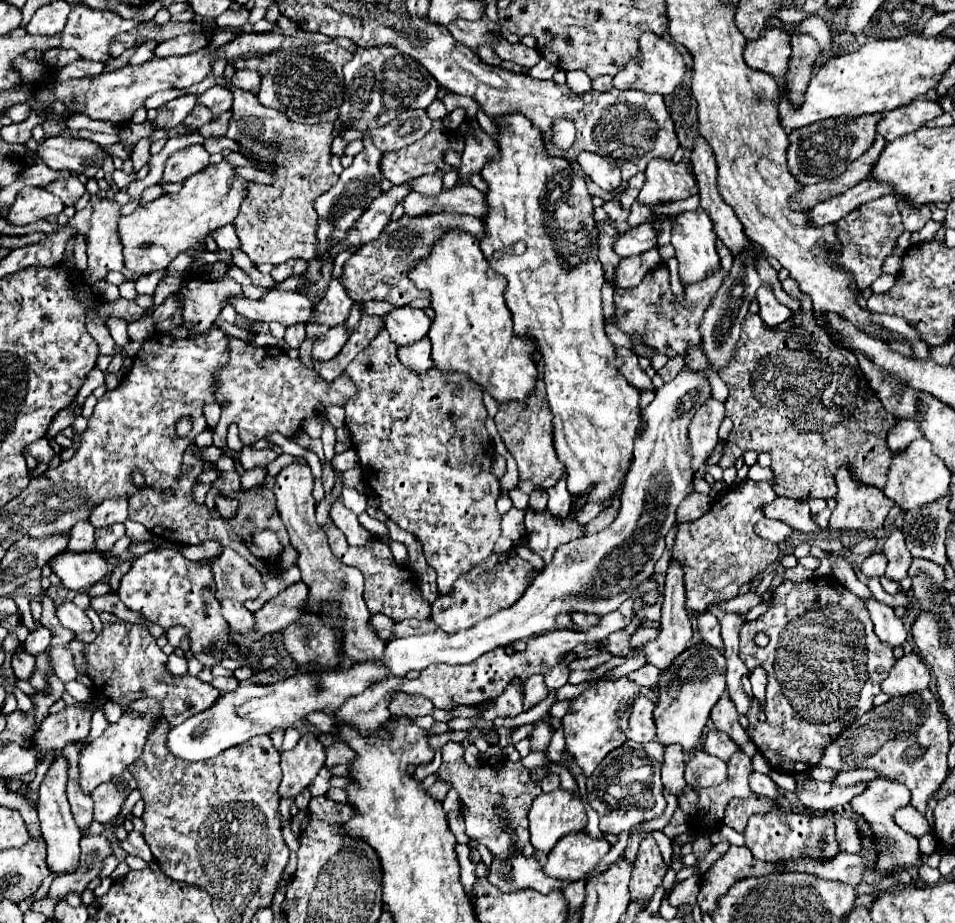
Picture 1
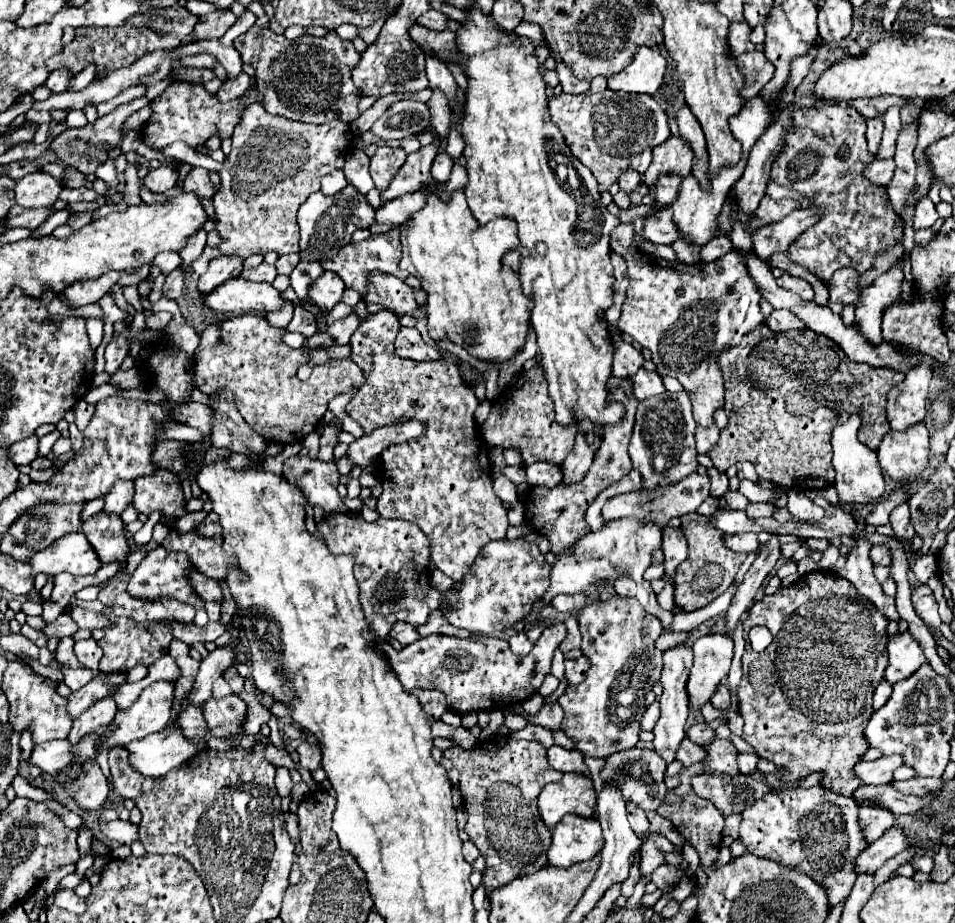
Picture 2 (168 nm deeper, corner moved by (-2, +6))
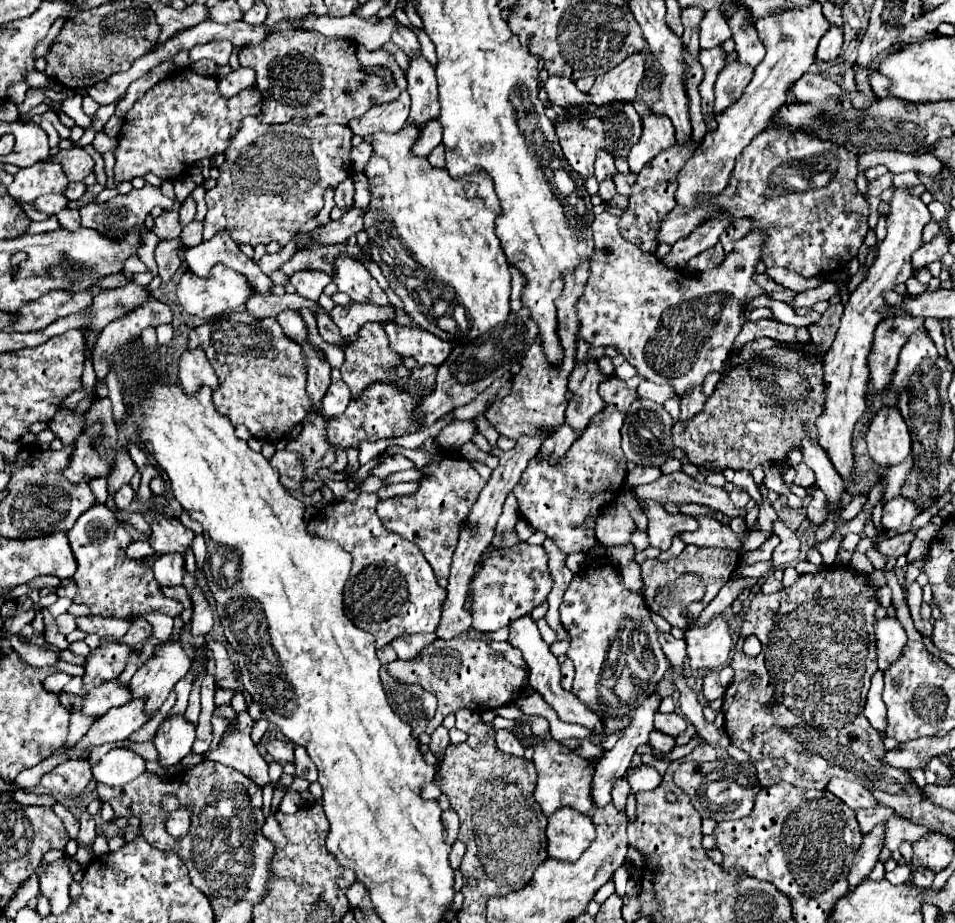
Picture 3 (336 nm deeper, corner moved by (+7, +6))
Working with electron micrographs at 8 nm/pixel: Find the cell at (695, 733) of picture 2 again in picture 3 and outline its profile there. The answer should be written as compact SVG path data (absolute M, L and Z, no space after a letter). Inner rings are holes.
M656 712L656 720L654 720L654 728L668 734L668 736L678 736L686 730L686 720L676 714L676 712L670 712L670 714L662 714L662 712Z

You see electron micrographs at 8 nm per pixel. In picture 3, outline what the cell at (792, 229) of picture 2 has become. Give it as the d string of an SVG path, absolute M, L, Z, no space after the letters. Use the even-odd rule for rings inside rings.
M602 212L594 218L592 230L592 274L586 282L586 292L578 302L582 340L590 346L614 346L640 376L656 384L670 384L676 394L690 392L696 384L704 382L706 374L722 370L732 342L744 324L740 318L740 302L764 294L764 290L752 280L754 266L760 262L760 234L746 234L736 242L732 254L728 254L718 268L706 270L698 278L690 278L682 270L668 270L654 254L644 254L630 242L624 242L618 230L618 216Z

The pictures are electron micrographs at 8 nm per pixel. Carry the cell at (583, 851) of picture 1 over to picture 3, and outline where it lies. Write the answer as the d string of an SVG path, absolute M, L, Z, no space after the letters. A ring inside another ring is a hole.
M560 808L548 816L548 856L574 862L594 840L594 826L588 814Z

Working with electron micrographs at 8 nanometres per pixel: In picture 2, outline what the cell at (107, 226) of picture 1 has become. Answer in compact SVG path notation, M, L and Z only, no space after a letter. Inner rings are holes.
M111 270L111 272L105 272L103 276L99 276L97 280L73 282L65 290L65 296L67 296L69 304L73 304L73 306L93 304L93 302L99 302L117 280L119 280L119 274L115 270Z

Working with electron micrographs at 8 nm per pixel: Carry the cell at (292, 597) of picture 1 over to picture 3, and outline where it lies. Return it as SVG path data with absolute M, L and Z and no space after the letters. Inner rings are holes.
M184 716L166 718L158 732L154 742L154 748L158 752L158 764L168 770L170 766L178 764L184 756L190 754L192 742L194 742L196 728L184 720Z

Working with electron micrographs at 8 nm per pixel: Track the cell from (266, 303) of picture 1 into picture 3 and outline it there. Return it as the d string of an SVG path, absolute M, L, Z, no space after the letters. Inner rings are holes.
M218 264L210 270L210 276L208 278L198 278L196 274L192 274L190 270L186 270L182 276L180 276L180 282L178 282L178 302L182 304L182 308L188 312L188 314L194 314L194 316L200 316L204 320L210 320L210 318L220 318L232 310L240 310L244 308L246 300L250 298L252 294L252 288L246 280L246 276L226 268L224 264Z

